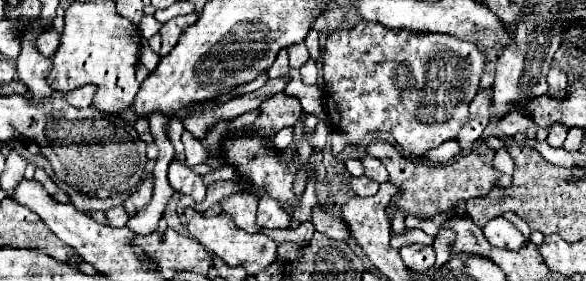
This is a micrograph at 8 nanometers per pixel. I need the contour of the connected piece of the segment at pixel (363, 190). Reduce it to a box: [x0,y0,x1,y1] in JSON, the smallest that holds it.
[349,176,379,196]

